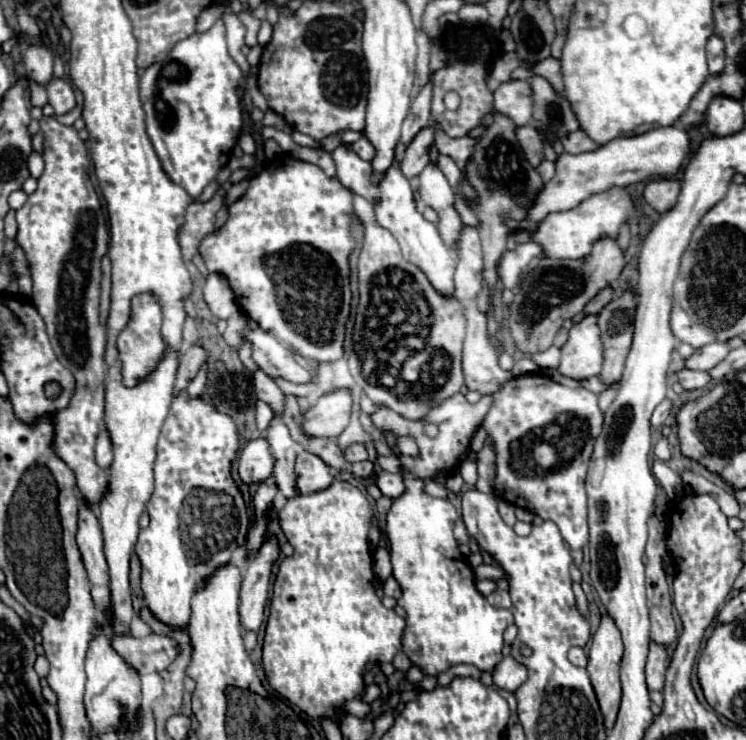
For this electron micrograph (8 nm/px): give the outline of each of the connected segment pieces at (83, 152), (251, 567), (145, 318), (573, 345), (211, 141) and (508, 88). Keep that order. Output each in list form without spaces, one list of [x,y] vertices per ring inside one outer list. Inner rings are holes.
[[[43,116],[41,120],[41,132],[45,136],[45,142],[43,142],[43,160],[45,160],[45,172],[41,174],[41,178],[37,180],[39,186],[33,194],[29,194],[27,202],[23,204],[23,208],[17,210],[17,226],[19,226],[19,232],[17,232],[17,244],[27,252],[27,260],[29,260],[29,266],[31,266],[31,278],[33,278],[33,304],[37,308],[37,312],[41,314],[45,326],[47,326],[47,334],[49,334],[49,340],[51,340],[51,346],[59,358],[59,362],[73,374],[75,378],[75,392],[73,392],[73,398],[69,402],[67,408],[59,410],[55,414],[55,452],[59,458],[63,458],[69,468],[75,472],[77,476],[77,486],[79,486],[79,492],[81,492],[81,498],[91,506],[99,506],[103,496],[107,494],[107,488],[109,488],[109,474],[105,468],[99,468],[99,464],[95,464],[95,440],[97,440],[97,434],[99,434],[99,424],[103,420],[103,412],[105,412],[105,378],[107,378],[107,360],[105,360],[105,352],[107,352],[107,324],[99,320],[99,294],[101,294],[101,258],[107,254],[109,250],[109,230],[107,230],[107,220],[105,220],[105,214],[101,210],[101,202],[99,202],[99,196],[91,184],[91,178],[89,178],[89,154],[87,154],[87,148],[85,148],[85,142],[79,138],[77,130],[73,126],[63,126],[59,124],[55,118],[47,118]]]
[[[267,538],[263,548],[253,558],[249,558],[239,598],[239,618],[243,630],[257,632],[259,626],[263,624],[271,564],[275,562],[277,554],[279,554],[277,540]]]
[[[139,294],[133,296],[131,300],[131,318],[127,326],[119,332],[117,336],[117,350],[119,350],[119,360],[123,364],[121,374],[123,374],[123,386],[133,388],[139,382],[147,380],[151,372],[157,368],[157,364],[163,360],[167,352],[167,342],[161,336],[161,326],[163,326],[163,312],[159,300],[151,294]]]
[[[585,316],[569,330],[569,340],[561,348],[557,370],[573,380],[599,374],[603,364],[603,344],[597,328],[597,316]]]
[[[217,20],[215,26],[213,26],[211,30],[207,30],[207,32],[195,32],[193,36],[189,36],[189,38],[177,42],[175,48],[171,50],[171,54],[169,54],[165,60],[161,60],[161,62],[149,66],[149,68],[145,70],[145,74],[143,74],[143,78],[141,78],[141,104],[143,104],[143,110],[145,110],[145,124],[147,124],[149,140],[151,140],[151,144],[153,144],[153,148],[155,148],[155,152],[157,152],[157,158],[159,158],[159,162],[161,162],[165,174],[167,174],[177,186],[185,188],[189,196],[199,196],[199,194],[203,192],[203,188],[205,188],[213,178],[217,178],[221,166],[229,160],[229,152],[231,152],[233,146],[237,144],[239,130],[241,130],[241,122],[243,122],[243,118],[241,118],[241,104],[239,104],[239,96],[237,96],[237,82],[239,82],[241,78],[243,78],[241,68],[237,66],[237,62],[235,62],[235,60],[229,56],[229,52],[227,52],[225,24],[223,24],[223,20]]]
[[[525,80],[503,82],[495,92],[495,110],[499,114],[509,116],[517,126],[529,124],[533,114],[533,100],[531,100],[531,86]]]

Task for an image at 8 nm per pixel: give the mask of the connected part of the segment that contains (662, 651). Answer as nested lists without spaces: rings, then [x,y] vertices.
[[[651,640],[649,656],[647,656],[647,664],[645,664],[645,676],[647,676],[649,690],[663,690],[667,658],[669,658],[667,648],[663,648],[663,644],[655,644]]]

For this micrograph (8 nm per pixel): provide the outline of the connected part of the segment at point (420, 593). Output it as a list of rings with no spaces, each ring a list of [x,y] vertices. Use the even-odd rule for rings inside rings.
[[[461,392],[443,400],[443,404],[431,408],[423,418],[439,426],[437,438],[423,434],[423,420],[407,420],[383,406],[377,406],[371,414],[373,424],[383,432],[389,446],[395,444],[399,436],[411,436],[419,444],[419,456],[397,456],[403,468],[405,492],[393,500],[387,512],[385,532],[391,542],[393,576],[403,590],[397,604],[407,612],[403,652],[415,666],[431,676],[441,674],[453,664],[473,664],[479,670],[491,672],[501,660],[503,630],[513,624],[511,610],[491,606],[475,586],[473,568],[459,552],[453,536],[453,524],[459,518],[457,508],[425,492],[425,480],[433,480],[437,474],[449,476],[459,468],[491,404],[493,394],[483,394],[477,404],[467,402]]]

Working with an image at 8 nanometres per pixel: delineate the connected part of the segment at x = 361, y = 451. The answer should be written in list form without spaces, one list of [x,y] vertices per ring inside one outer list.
[[[351,444],[345,448],[345,460],[347,462],[359,462],[359,460],[367,460],[367,450],[363,444]]]

